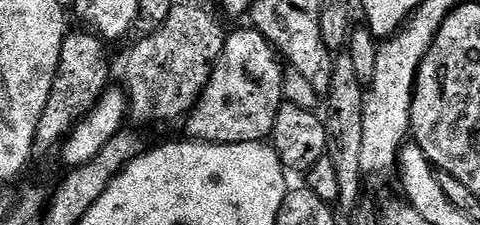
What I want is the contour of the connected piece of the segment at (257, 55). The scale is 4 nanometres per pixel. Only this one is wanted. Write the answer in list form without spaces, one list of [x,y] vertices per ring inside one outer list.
[[[248,29],[248,31],[235,31],[232,35],[230,32],[226,36],[221,57],[215,63],[211,80],[205,85],[199,100],[185,120],[187,131],[191,134],[188,136],[201,143],[264,142],[270,136],[273,121],[277,121],[279,108],[285,102],[283,95],[285,67],[280,59],[279,52],[260,31]]]

